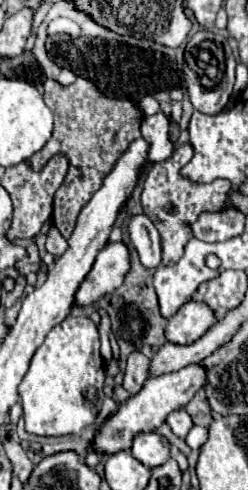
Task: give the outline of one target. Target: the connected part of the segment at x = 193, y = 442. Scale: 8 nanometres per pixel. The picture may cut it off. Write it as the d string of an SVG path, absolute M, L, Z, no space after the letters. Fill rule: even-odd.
M192 427L190 433L186 435L184 443L186 443L190 449L200 449L206 439L208 439L208 429L206 429L206 427Z

